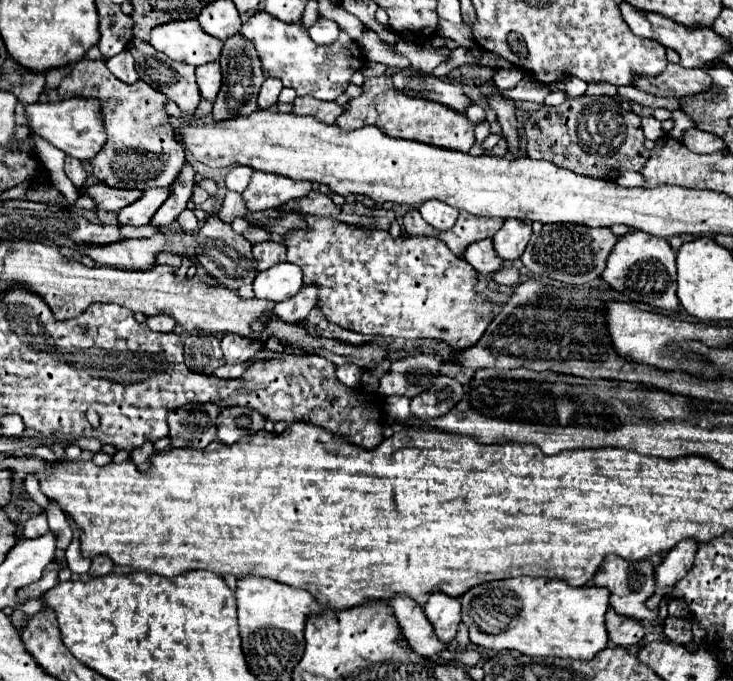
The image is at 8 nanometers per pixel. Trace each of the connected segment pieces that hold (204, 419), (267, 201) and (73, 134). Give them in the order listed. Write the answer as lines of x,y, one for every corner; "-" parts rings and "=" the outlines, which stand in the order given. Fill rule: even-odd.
205,406
209,410
185,410
177,408
169,412
167,424
169,424
169,440
173,448
205,448
217,438
215,418
219,416
219,406
=
253,172
251,182
243,192
243,202
249,212
263,212
269,208
279,208
289,200
297,200
309,194
309,190
311,182
295,182
285,176
=
79,96
63,102
31,104
27,106
27,118
29,118
29,130
33,134
39,134
55,148
63,150
67,156
73,156
79,160
91,160
97,152
101,152
105,144
105,128
103,128
99,100
81,100

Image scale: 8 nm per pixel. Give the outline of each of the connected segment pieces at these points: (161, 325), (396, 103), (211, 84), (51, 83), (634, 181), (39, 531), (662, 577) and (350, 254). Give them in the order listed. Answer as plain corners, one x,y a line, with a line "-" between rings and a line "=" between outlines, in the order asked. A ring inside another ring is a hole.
161,314
161,316
151,316
147,318
147,326
153,330
153,332
173,332
175,330
175,320
=
385,76
377,78
365,78
363,84
363,96
353,98
345,106
345,114
337,118
337,124
343,130
357,130
363,126
377,126
383,134
393,136
393,138
405,138
405,140
415,140
423,144
431,144
437,148
445,150
459,150
459,152
469,152
469,148
475,142
475,132
473,124
465,114
453,112
445,108
443,104
429,102
423,98
409,98
403,92
397,92
389,82
385,82
=
209,62
197,68
197,84
201,90
201,96
207,102
215,102
215,96
221,88
221,66
219,62
=
67,66
67,68
55,68
55,70
49,70
47,72
47,82
45,82
45,88
47,90
57,90
57,84
63,80
63,76
67,74
71,70
71,66
=
623,172
621,176
613,178
613,184
623,186
623,188
633,188
633,186
645,184
645,180
643,180
643,176
639,172
=
37,514
37,516
31,516
25,524
23,524
23,530
21,530
21,536
23,538
37,538
37,536
43,536
47,532
47,518
43,514
=
685,540
673,548
673,552
667,552
663,562
655,570
655,584
657,588
675,586
693,566
693,556
697,552
699,544
693,544
693,540
=
303,216
303,220
305,226
289,230
281,244
287,248
287,262
303,270
303,284
317,284
317,308
329,322
359,334
381,334
409,342
431,338
461,352
477,344
477,338
493,320
493,304
475,290
475,268
455,256
441,240
429,236
393,238
385,230
367,230
325,216

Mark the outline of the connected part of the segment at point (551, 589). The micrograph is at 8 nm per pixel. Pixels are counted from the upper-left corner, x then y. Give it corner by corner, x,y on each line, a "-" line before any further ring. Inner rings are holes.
521,576
475,586
459,602
471,644
495,652
517,650
529,656
591,660
609,644
605,630
605,612
609,608
607,588
571,588
563,580
-
475,618
479,624
475,624

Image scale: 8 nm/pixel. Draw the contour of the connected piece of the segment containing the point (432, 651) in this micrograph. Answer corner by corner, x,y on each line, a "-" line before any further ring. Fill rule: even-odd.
397,596
389,604
395,610
395,618
401,626
403,636
409,640
409,646
415,652
419,652
425,658
431,658
449,648
445,642
441,642
441,650
439,650
439,638
435,636
421,606
415,604
411,598

